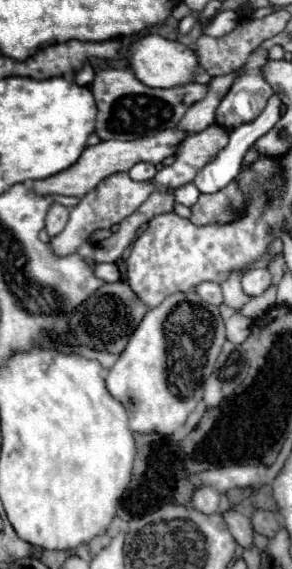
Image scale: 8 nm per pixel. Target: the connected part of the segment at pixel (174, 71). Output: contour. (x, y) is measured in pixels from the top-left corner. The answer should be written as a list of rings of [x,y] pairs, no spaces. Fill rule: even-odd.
[[[147,35],[137,43],[133,43],[129,61],[135,77],[141,83],[145,83],[147,87],[159,87],[159,89],[171,89],[171,87],[193,83],[195,75],[201,71],[199,59],[189,47],[185,47],[179,41],[167,41],[159,35]]]

